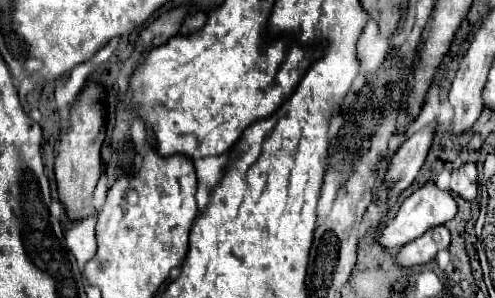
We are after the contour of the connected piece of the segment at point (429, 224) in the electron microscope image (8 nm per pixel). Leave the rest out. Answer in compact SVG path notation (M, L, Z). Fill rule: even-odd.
M425 184L423 188L419 188L417 192L413 192L409 198L405 198L405 202L401 204L401 208L397 210L397 214L393 218L389 218L383 228L377 232L377 242L385 248L385 250L399 250L401 246L405 246L407 242L419 238L421 234L425 234L425 230L435 228L445 224L447 220L451 220L457 214L457 204L455 198L445 192L439 190L435 184Z

